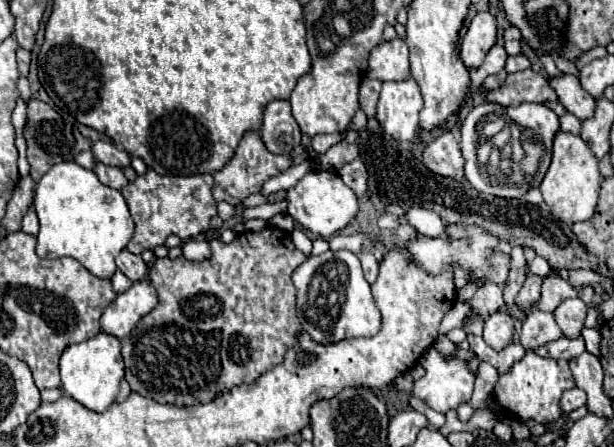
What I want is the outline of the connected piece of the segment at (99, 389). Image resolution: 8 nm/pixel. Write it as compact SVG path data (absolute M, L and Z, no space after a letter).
M99 332L95 338L69 346L61 354L61 382L63 392L75 398L79 404L93 412L105 412L119 394L119 384L123 380L123 358L121 358L121 340Z

